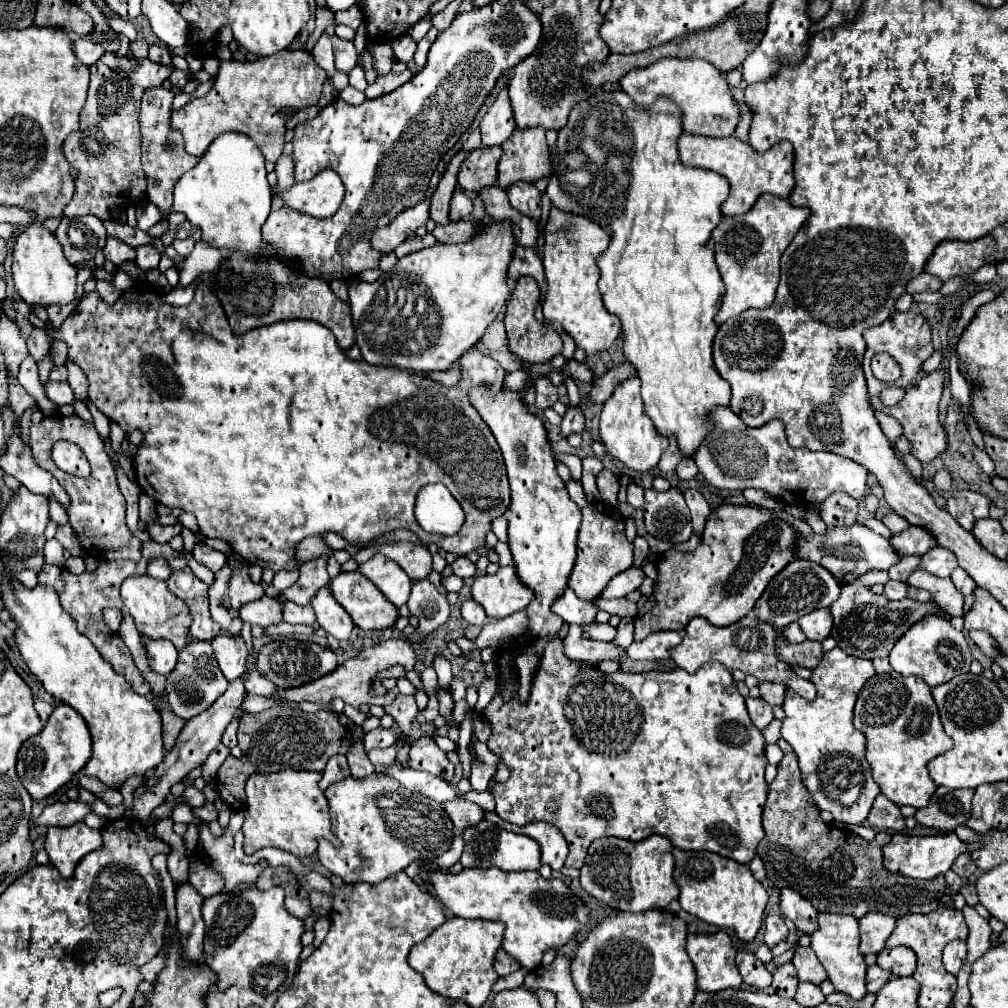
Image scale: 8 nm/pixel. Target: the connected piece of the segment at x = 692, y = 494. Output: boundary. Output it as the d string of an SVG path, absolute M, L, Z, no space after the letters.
M683 489L683 497L691 509L691 519L693 519L693 527L695 533L703 533L705 527L705 519L711 513L711 505L705 501L705 497L695 491L695 489Z

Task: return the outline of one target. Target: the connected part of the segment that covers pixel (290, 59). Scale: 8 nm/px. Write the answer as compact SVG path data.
M279 51L259 61L221 61L213 89L205 97L193 99L179 111L173 111L171 127L183 133L185 149L191 155L203 155L221 133L237 131L249 135L265 159L275 163L283 153L287 131L287 119L281 117L281 109L293 107L301 111L317 105L325 77L325 69L307 51Z

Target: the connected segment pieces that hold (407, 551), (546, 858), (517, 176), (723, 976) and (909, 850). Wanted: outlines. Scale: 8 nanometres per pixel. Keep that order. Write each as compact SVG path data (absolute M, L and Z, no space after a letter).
M391 541L391 543L377 543L367 547L355 555L357 563L369 561L375 553L381 553L393 559L413 581L425 579L431 573L431 553L423 545L415 545L409 541Z
M485 811L485 819L507 831L523 833L527 837L533 837L541 845L541 861L551 865L553 871L559 871L567 859L567 843L559 829L551 823L529 823L529 825L515 825L499 818L492 812Z
M515 129L511 137L501 145L503 155L499 159L499 187L507 189L517 181L533 183L551 175L551 155L545 141L545 129Z
M725 931L705 935L691 933L687 939L687 953L695 965L701 991L715 993L727 987L741 987L743 981L735 965L735 947Z
M895 833L891 843L887 843L881 851L883 851L883 863L891 873L901 873L913 879L933 879L951 869L953 861L967 851L967 843L963 843L955 833L943 833L933 837L911 837Z

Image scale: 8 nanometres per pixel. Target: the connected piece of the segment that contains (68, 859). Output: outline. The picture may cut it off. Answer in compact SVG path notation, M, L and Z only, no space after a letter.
M75 823L71 827L49 827L45 839L49 861L53 867L57 867L63 879L69 879L75 871L75 865L101 845L101 833L85 823Z

